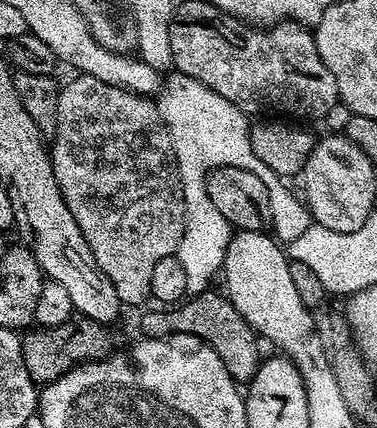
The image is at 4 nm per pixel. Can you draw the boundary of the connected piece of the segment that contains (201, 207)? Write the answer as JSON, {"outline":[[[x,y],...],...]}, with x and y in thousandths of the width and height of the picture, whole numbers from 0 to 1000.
{"outline":[[[456,173],[435,178],[422,248],[427,280],[448,306],[454,371],[475,421],[475,472],[485,495],[480,561],[464,593],[475,619],[485,619],[485,638],[496,638],[496,682],[517,692],[557,668],[554,650],[573,633],[578,640],[589,631],[613,556],[607,521],[552,460],[546,411],[568,393],[626,386],[634,371],[650,381],[650,332],[666,287],[653,262],[602,236],[602,227],[581,227],[570,208],[549,208],[549,199],[517,189],[517,180]]]}

